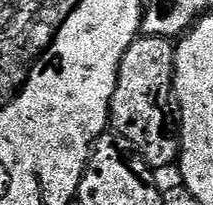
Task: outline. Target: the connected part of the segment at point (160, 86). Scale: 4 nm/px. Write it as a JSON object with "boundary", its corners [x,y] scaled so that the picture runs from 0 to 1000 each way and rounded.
{"boundary":[[[657,171],[601,229],[563,307],[545,444],[516,488],[516,610],[531,644],[582,659],[615,688],[685,800],[728,834],[756,834],[822,800],[845,741],[845,649],[826,624],[826,532],[808,507],[817,463],[817,244],[822,205],[789,180],[690,180]]]}

